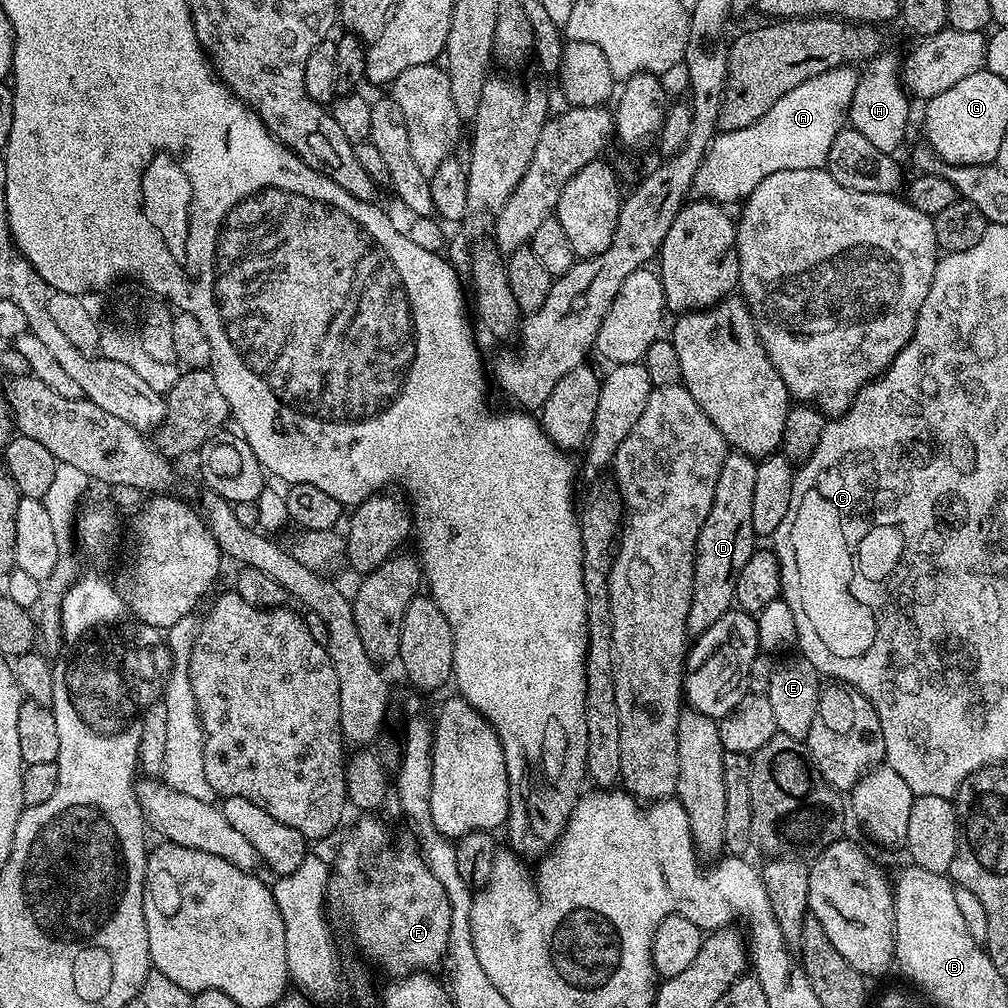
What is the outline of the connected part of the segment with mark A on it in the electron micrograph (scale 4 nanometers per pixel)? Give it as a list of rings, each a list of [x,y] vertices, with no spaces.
[[[841,66],[818,74],[790,90],[758,122],[742,130],[720,132],[704,153],[704,161],[694,174],[692,192],[700,198],[743,201],[770,174],[778,170],[810,170],[828,163],[830,142],[845,127],[849,108],[861,78],[852,66]]]

